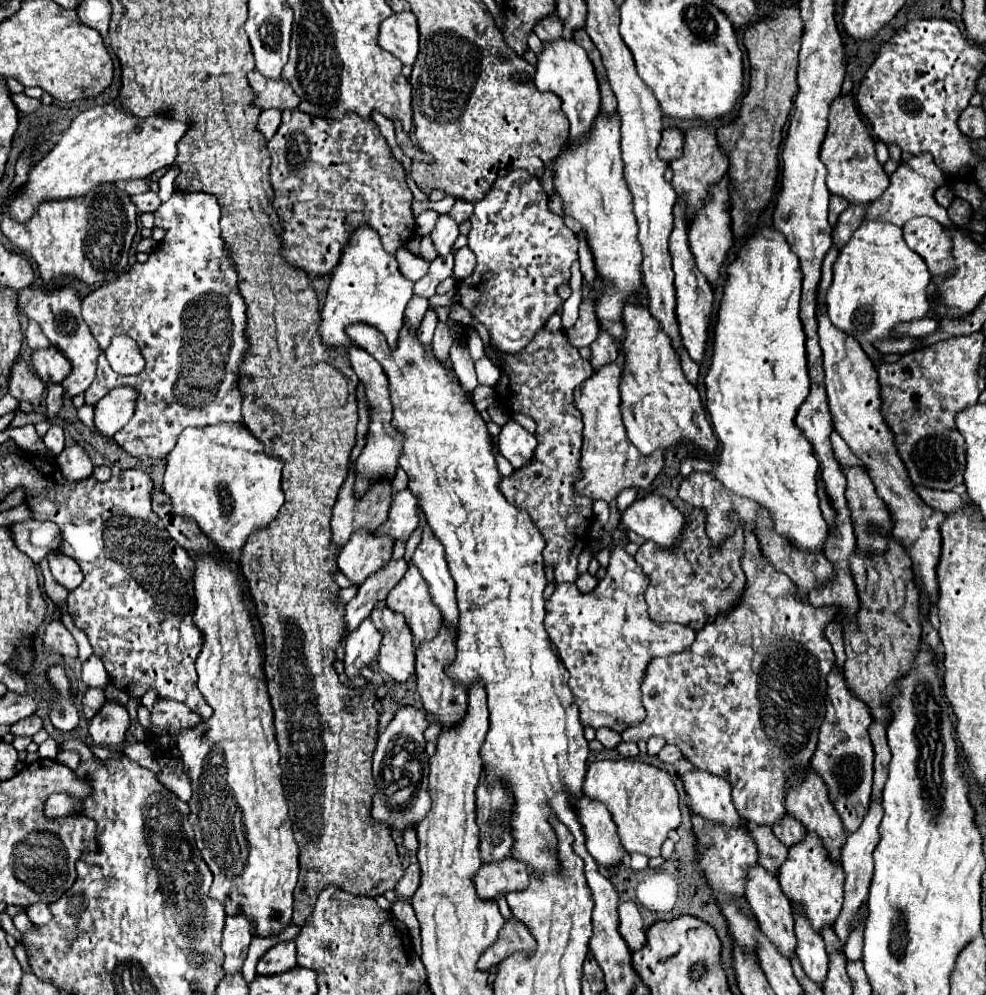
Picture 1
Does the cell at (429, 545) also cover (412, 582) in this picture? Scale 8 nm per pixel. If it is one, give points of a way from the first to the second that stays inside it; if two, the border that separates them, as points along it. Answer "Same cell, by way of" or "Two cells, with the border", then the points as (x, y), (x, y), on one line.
Two cells, with the border (411, 564), (417, 567), (420, 575), (426, 580), (431, 598), (434, 600), (435, 606), (438, 606), (439, 614), (442, 614), (443, 624)

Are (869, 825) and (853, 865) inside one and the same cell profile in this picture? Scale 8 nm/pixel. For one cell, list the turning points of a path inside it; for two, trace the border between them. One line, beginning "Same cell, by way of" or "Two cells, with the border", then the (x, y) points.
Same cell, by way of (855, 860)

